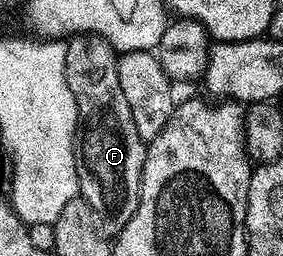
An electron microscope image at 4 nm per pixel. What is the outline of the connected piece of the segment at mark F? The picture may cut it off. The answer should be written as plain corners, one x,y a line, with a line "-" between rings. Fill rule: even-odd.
74,34
65,42
66,80
74,93
78,106
78,124
76,133
76,156
80,197
96,210
97,217
110,231
119,232
135,216
141,191
141,173
145,163
145,141
135,128
135,116
131,116
131,107
127,105
127,96
119,85
118,51
105,38
97,34

